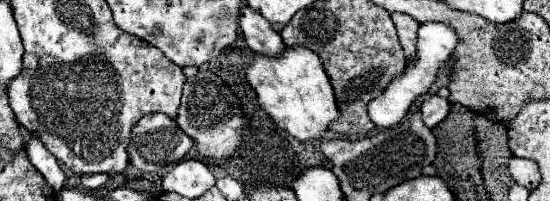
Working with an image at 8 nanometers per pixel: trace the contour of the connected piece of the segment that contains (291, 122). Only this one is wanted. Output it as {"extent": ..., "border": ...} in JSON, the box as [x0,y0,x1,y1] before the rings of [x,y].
{"extent":[247,45,339,141],"border":[[[303,45],[285,47],[283,55],[273,59],[267,55],[255,55],[247,67],[247,81],[257,93],[259,105],[281,129],[299,141],[319,139],[327,131],[327,125],[339,117],[335,95],[323,63],[311,49]]]}

